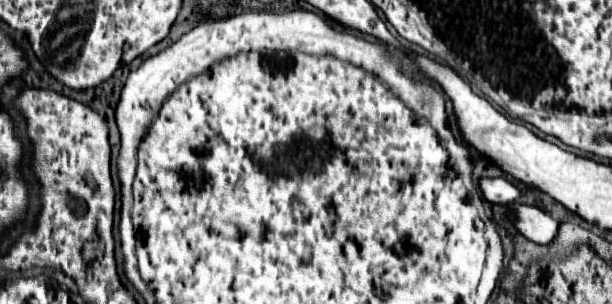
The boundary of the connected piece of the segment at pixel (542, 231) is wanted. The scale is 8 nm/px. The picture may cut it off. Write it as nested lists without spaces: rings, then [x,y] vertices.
[[[512,204],[514,212],[514,224],[528,240],[536,244],[550,244],[558,234],[558,222],[544,210],[536,206],[524,206],[524,204]]]

